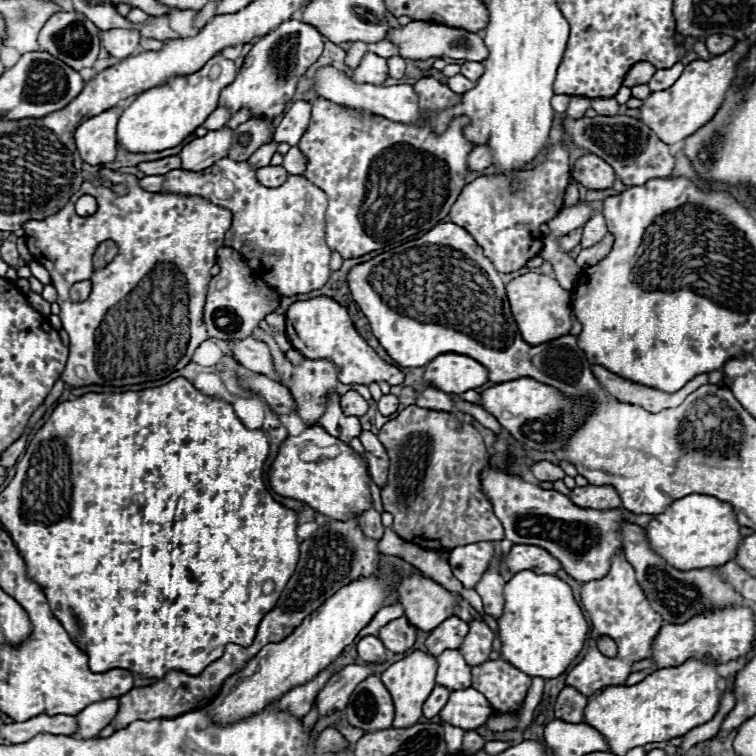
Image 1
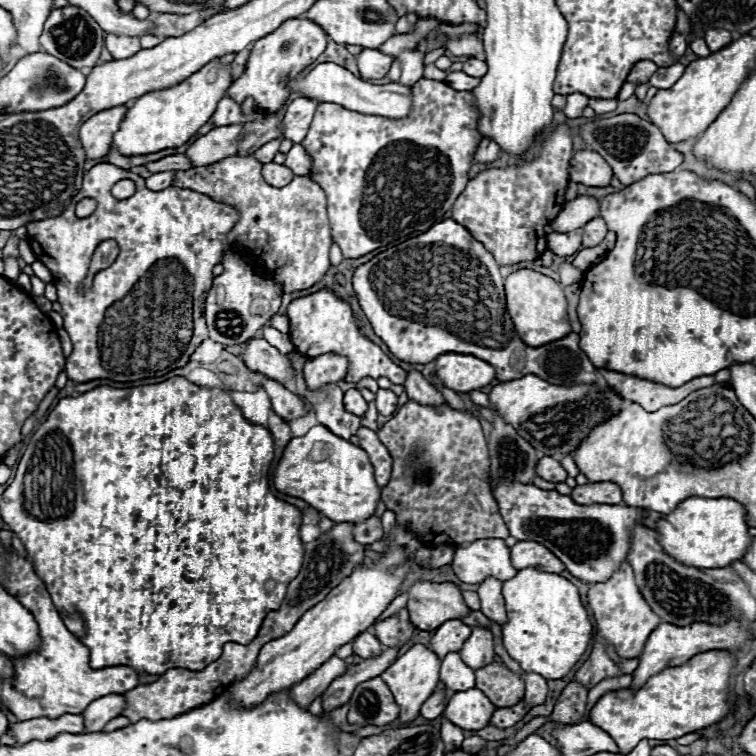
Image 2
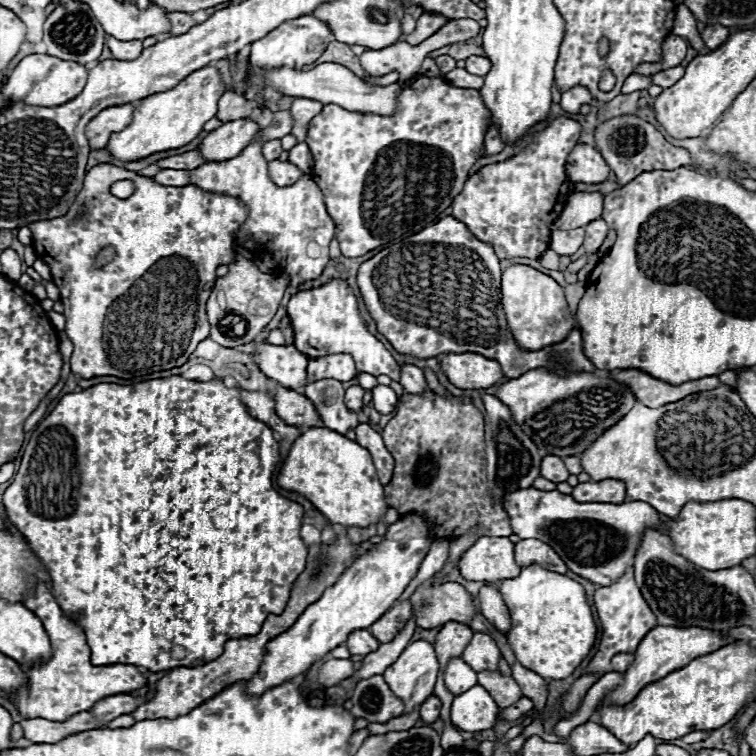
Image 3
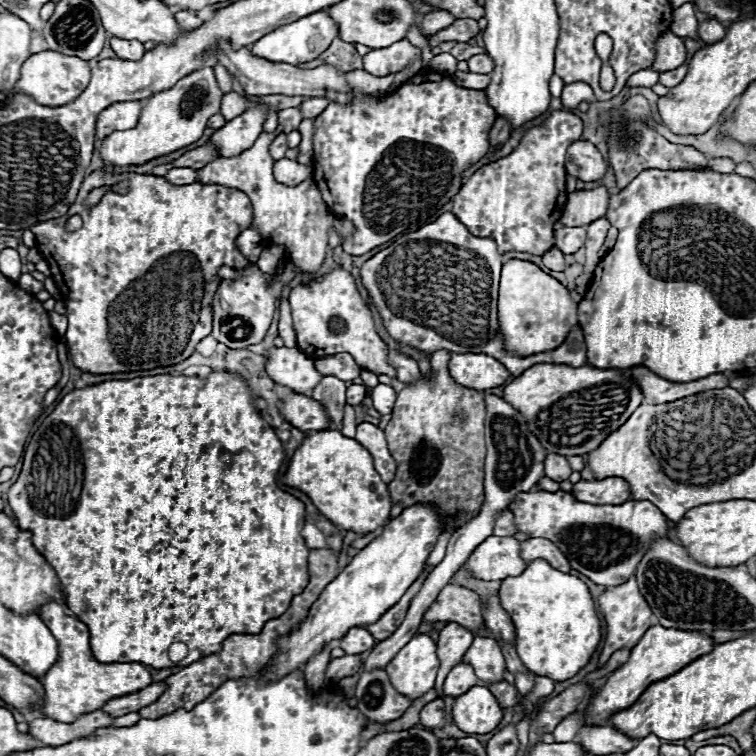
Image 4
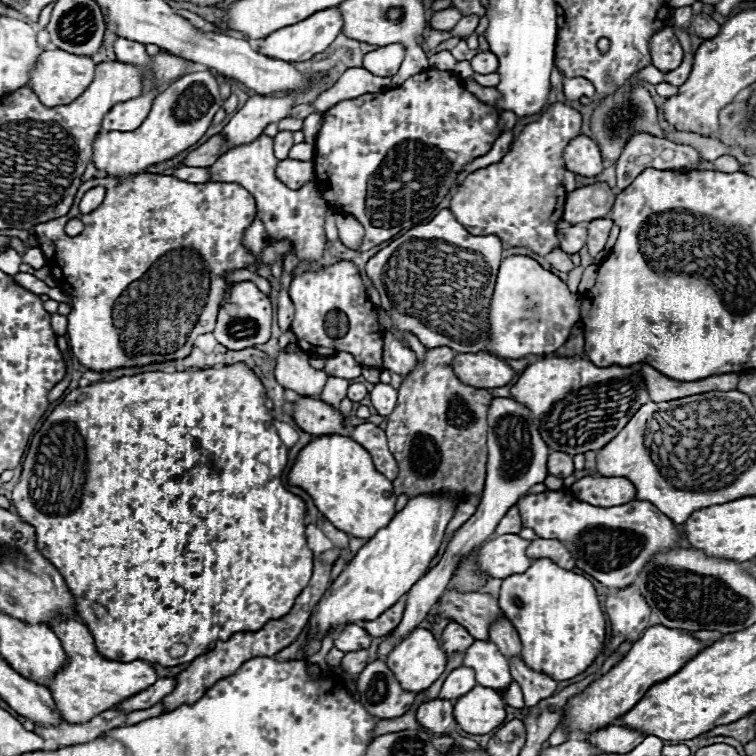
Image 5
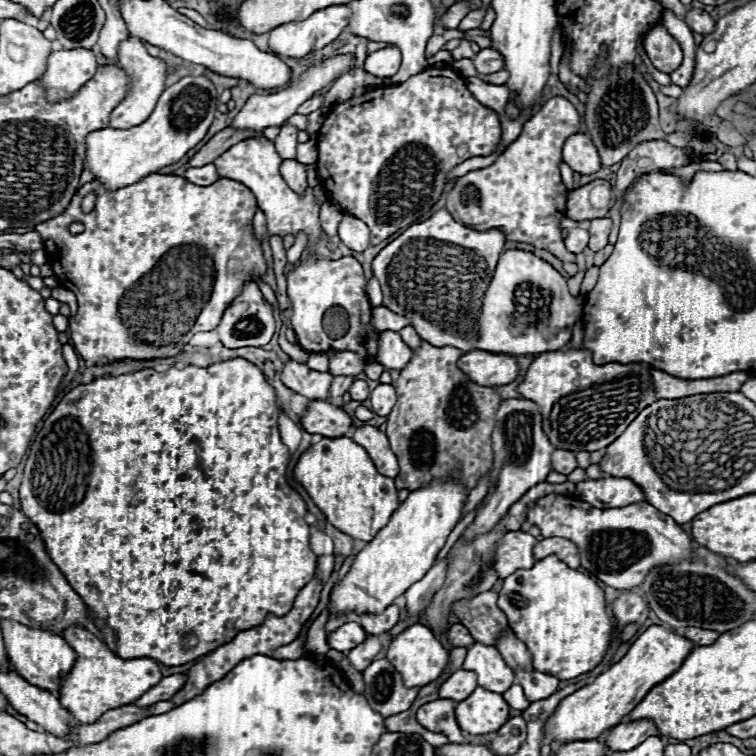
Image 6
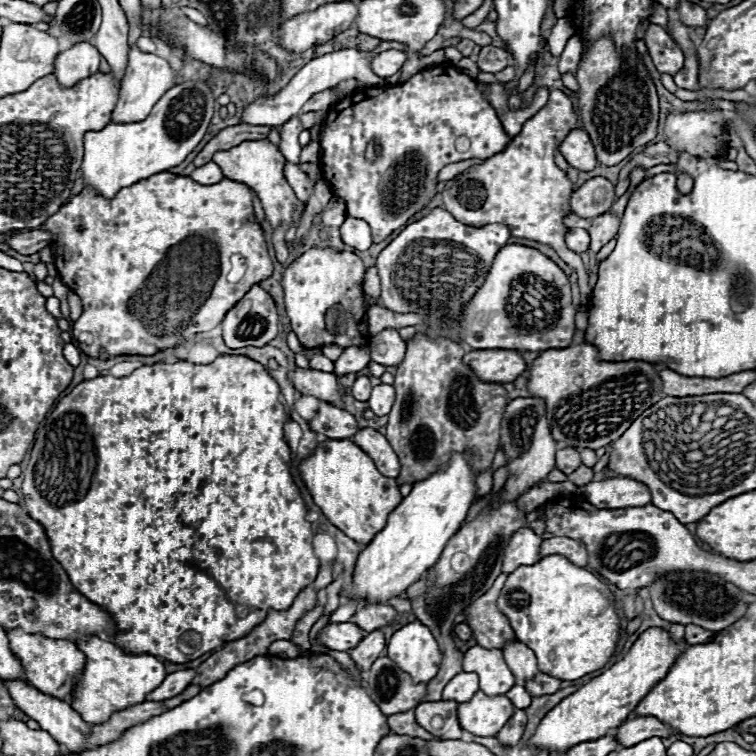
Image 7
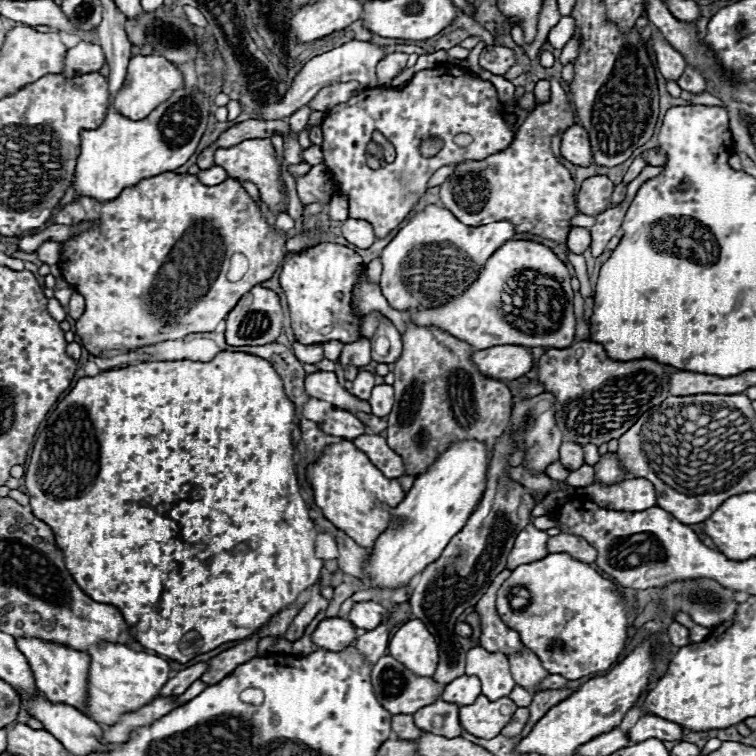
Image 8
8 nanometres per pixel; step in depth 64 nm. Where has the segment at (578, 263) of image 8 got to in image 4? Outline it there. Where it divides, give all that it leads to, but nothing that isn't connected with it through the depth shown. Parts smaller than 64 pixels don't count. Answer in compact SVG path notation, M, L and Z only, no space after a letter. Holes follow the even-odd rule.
M554 110L550 116L522 136L520 144L514 148L512 154L482 166L476 170L460 188L460 192L452 198L452 214L474 234L480 238L494 238L498 244L498 252L530 252L536 256L544 256L556 242L554 238L554 224L560 220L564 204L566 204L566 186L564 186L564 156L572 142L580 140L582 134L582 120L568 112L568 110Z

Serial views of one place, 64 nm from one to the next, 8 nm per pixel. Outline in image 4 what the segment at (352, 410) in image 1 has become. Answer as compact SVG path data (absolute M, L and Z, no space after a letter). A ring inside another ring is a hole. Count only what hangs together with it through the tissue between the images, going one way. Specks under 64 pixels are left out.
M352 384L352 386L348 388L348 392L346 392L346 402L352 404L352 406L358 406L358 404L364 400L364 396L366 396L366 386L362 386L362 384Z

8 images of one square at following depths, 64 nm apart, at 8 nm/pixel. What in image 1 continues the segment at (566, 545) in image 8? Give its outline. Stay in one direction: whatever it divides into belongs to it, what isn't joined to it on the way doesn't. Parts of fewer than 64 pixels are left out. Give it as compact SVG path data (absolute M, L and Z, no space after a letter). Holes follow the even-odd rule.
M514 544L506 556L506 564L510 572L534 570L536 574L556 574L560 570L560 562L548 550L530 544Z

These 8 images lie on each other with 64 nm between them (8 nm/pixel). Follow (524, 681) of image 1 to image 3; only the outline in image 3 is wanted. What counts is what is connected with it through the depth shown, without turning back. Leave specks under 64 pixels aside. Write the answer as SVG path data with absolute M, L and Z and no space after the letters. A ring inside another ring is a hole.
M482 672L478 674L478 684L484 686L500 708L510 708L522 698L522 690L512 678L502 676L500 672Z

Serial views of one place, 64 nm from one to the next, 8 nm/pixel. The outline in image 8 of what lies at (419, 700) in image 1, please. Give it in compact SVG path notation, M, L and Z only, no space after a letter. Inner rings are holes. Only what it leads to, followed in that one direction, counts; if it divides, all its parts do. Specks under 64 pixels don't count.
M418 618L408 620L398 628L390 638L388 652L418 676L434 676L438 666L436 640Z

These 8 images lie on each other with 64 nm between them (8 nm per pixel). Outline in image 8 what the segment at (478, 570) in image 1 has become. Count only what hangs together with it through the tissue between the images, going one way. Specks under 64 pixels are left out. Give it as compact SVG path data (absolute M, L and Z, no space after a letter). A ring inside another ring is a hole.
M528 524L514 542L514 548L508 556L508 566L510 570L514 570L516 566L524 564L524 562L536 562L536 558L544 558L544 554L548 554L548 534L544 530L534 528L532 524Z

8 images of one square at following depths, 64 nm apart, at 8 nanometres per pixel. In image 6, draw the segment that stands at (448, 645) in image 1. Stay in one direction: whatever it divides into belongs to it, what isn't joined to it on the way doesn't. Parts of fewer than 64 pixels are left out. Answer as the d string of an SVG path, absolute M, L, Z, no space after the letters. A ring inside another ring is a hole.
M452 624L448 628L448 640L450 640L452 646L470 646L470 644L474 644L474 638L470 636L470 632L462 624Z

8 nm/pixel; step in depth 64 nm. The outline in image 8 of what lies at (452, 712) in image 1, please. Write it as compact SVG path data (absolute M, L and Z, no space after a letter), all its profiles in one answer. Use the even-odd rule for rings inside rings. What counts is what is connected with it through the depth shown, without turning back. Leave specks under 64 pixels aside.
M478 696L474 704L460 706L460 724L470 734L490 740L502 732L502 728L512 720L516 704L510 698L500 698L496 702L486 696Z

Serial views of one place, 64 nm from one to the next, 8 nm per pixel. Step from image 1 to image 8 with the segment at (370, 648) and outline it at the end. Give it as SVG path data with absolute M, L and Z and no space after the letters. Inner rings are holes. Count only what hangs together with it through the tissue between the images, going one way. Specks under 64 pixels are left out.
M326 618L312 632L310 640L320 648L340 652L356 640L356 634L354 634L354 626L348 620L344 620L344 618Z

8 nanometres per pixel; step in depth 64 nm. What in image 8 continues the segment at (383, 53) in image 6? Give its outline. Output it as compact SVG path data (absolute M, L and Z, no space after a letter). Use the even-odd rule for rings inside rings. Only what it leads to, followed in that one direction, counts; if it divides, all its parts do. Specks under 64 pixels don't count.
M392 52L386 58L382 58L376 66L376 76L382 84L388 84L396 74L400 74L406 68L408 62L408 54L402 52Z

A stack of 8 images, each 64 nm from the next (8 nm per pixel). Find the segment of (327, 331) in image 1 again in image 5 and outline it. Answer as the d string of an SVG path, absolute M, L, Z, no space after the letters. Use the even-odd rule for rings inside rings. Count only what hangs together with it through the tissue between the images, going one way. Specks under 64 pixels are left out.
M340 260L332 266L324 266L320 270L308 270L292 278L290 282L290 298L294 302L294 320L292 332L298 338L298 346L316 356L332 356L336 352L350 352L362 366L382 368L382 336L376 320L376 312L372 302L366 296L366 288L360 276L360 270L350 260ZM330 310L340 310L348 318L348 332L342 338L330 338L324 328L324 318Z

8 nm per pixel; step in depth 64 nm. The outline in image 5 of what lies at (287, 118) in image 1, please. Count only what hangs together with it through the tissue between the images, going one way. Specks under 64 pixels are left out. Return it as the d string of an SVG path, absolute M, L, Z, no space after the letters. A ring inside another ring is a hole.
M348 68L332 88L322 92L314 100L314 110L324 112L342 100L352 100L372 92L384 92L388 88L390 88L390 78L374 76L364 68Z

